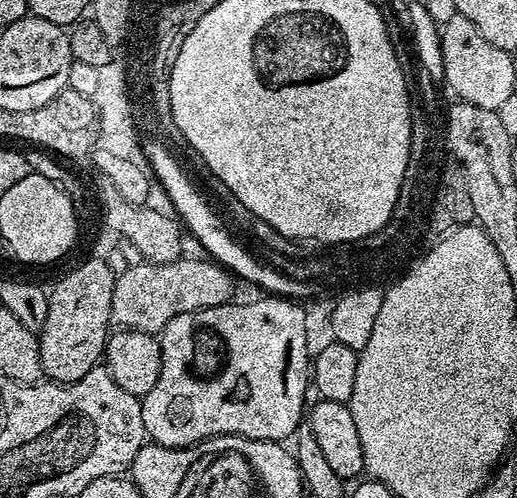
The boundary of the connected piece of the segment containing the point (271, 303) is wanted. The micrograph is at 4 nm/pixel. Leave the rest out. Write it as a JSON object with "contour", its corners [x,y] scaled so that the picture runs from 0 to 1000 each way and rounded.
{"contour":[[[509,592],[503,604],[478,604],[472,612],[455,610],[397,616],[371,629],[344,629],[340,637],[327,641],[313,669],[306,671],[311,697],[311,753],[304,753],[304,769],[296,769],[296,785],[288,785],[273,799],[277,809],[273,841],[280,849],[286,880],[298,892],[319,898],[358,898],[379,894],[383,886],[395,886],[406,878],[422,878],[426,869],[547,890],[569,880],[578,855],[588,851],[590,815],[596,811],[598,743],[605,733],[605,717],[600,707],[594,711],[594,629],[578,614],[584,610],[538,592]]]}

